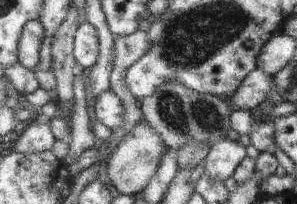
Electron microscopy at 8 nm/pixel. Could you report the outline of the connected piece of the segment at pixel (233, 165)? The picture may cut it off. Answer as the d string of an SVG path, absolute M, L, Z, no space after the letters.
M228 137L217 140L209 148L204 158L203 172L211 180L223 183L229 176L232 176L243 157L245 157L245 149L239 143L230 140Z

